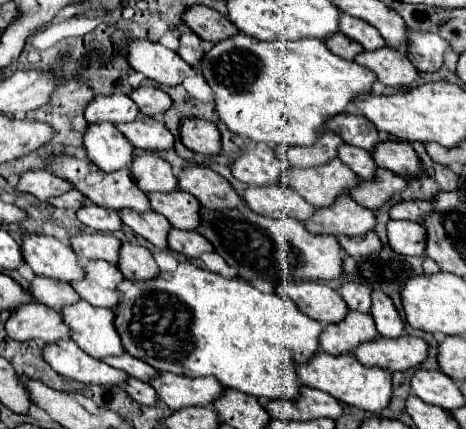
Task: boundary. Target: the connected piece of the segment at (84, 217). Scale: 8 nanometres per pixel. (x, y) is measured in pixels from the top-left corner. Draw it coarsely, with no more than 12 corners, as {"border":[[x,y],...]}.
{"border":[[90,202],[78,208],[76,216],[100,232],[120,230],[122,220],[116,210]]}

